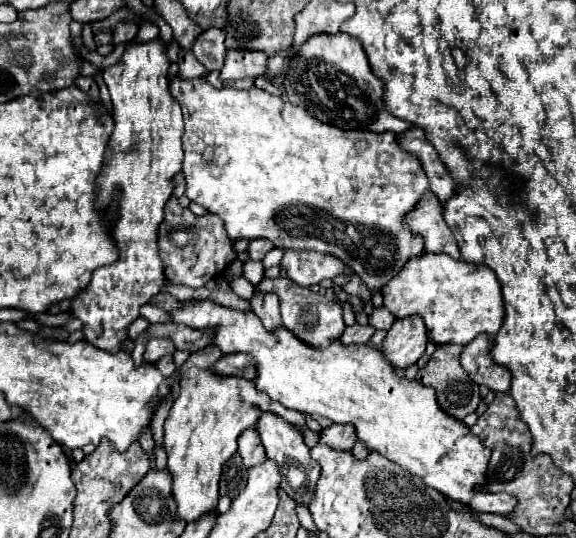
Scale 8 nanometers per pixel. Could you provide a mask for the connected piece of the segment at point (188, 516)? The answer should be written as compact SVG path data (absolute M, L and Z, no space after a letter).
M190 368L182 374L180 394L164 424L164 446L168 454L168 468L174 476L174 500L178 504L176 518L192 522L202 514L216 510L222 466L236 454L238 436L256 424L258 416L264 412L274 412L286 422L306 426L304 414L286 410L280 402L270 400L264 392L256 390L252 380L220 376L214 374L212 368Z

